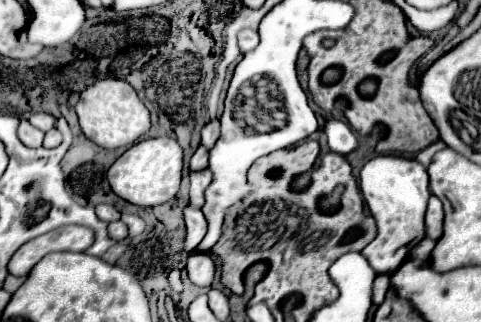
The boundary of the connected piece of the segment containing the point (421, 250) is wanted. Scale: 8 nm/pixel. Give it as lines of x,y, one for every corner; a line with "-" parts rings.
424,238
424,240
412,250
412,258
428,260
430,254
432,254
432,250
434,250
434,246
436,246
436,240
432,240
432,238

